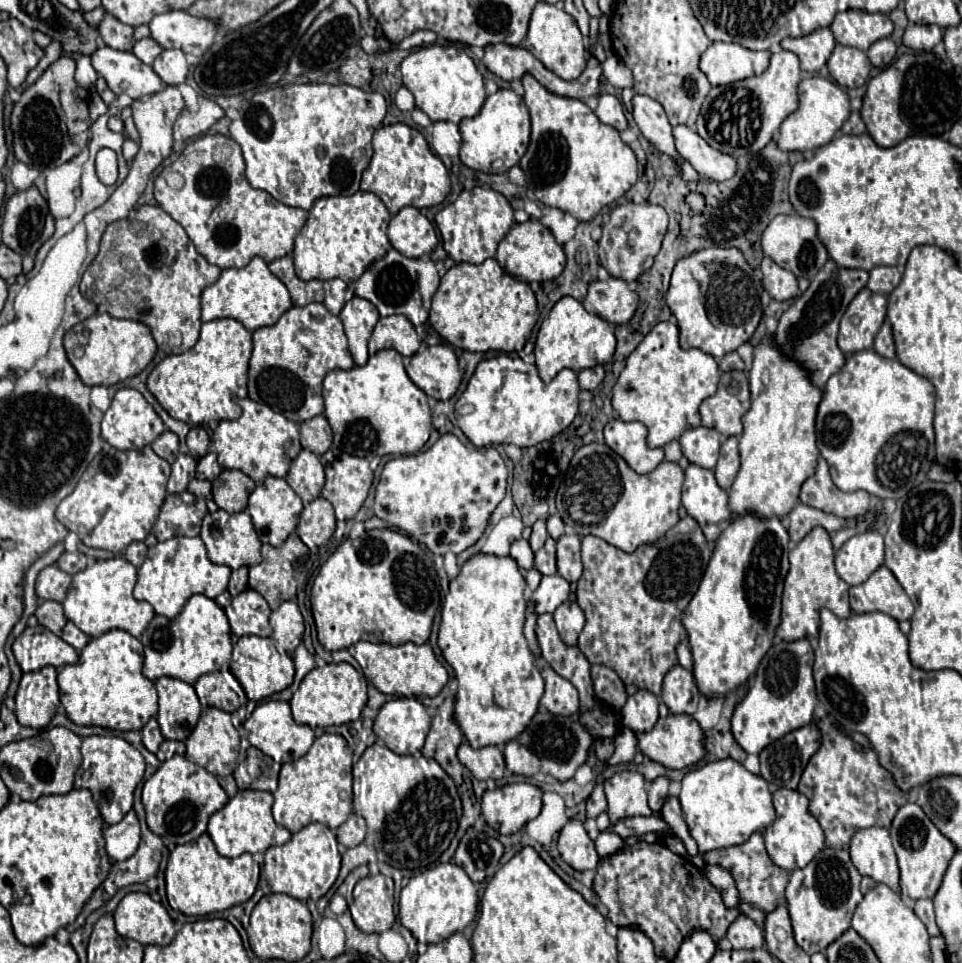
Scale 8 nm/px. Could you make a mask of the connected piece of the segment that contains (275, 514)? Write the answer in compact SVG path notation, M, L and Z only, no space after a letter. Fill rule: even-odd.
M271 475L255 487L255 491L249 495L249 505L247 505L247 511L253 519L259 539L267 539L267 543L273 547L279 547L297 527L301 509L303 509L301 497L287 485L287 481L279 477L271 477Z

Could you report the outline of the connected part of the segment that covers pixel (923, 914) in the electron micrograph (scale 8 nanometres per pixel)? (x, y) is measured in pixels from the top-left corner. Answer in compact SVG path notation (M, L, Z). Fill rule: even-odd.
M917 899L913 905L915 915L925 923L929 935L939 935L937 923L935 923L935 913L933 913L933 901L931 899Z

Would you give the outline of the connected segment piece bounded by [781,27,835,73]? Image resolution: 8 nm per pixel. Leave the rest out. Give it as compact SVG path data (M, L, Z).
M823 27L803 37L785 37L781 41L781 47L787 51L793 51L801 59L803 71L815 73L827 63L835 47L835 37L829 27Z

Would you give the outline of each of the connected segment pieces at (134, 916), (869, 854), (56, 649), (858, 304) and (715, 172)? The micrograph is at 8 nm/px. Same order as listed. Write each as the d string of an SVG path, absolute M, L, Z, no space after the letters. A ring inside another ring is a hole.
M127 893L115 913L117 933L143 945L169 945L175 937L173 919L167 909L147 893Z
M885 827L859 829L851 839L851 859L861 875L873 877L877 883L889 885L901 895L897 857Z
M41 625L27 627L13 643L13 653L25 673L39 671L47 665L63 667L79 661L79 653L69 643Z
M867 287L861 289L849 303L841 319L837 335L839 349L845 355L871 349L877 329L885 321L885 313L887 313L887 297L873 293Z
M685 125L673 127L675 149L677 153L693 165L693 169L711 181L727 181L737 171L735 159L727 153L721 153L709 147L697 133Z

